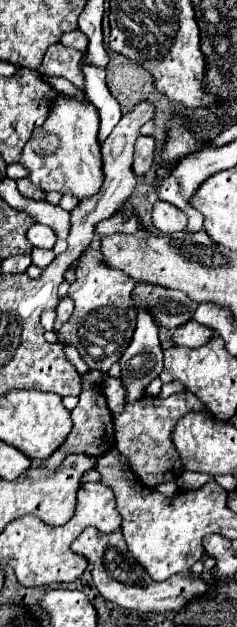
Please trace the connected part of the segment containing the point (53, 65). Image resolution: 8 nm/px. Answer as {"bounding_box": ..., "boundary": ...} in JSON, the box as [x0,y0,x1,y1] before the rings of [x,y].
{"bounding_box":[38,43,84,91],"boundary":[[[57,43],[47,49],[38,71],[43,75],[71,79],[71,83],[75,83],[84,91],[84,75],[80,66],[82,57],[81,52],[73,51],[69,47],[63,47],[61,43]]]}

